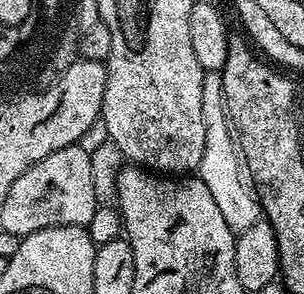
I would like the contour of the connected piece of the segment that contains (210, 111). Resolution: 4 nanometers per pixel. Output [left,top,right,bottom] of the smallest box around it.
[200,71,263,233]

